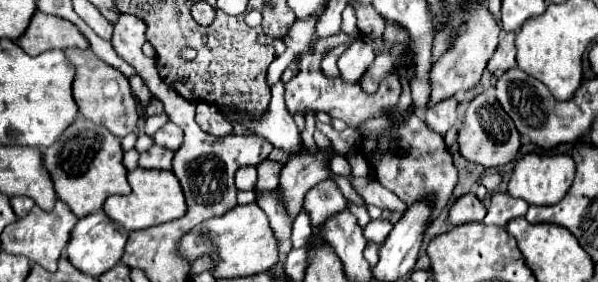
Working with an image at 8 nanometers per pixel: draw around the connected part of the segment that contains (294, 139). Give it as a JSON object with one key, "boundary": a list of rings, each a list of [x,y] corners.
{"boundary":[[[283,81],[275,83],[267,113],[257,121],[251,117],[245,117],[245,119],[241,119],[241,125],[253,129],[257,135],[265,137],[275,147],[289,149],[295,155],[301,149],[301,135],[299,135],[299,129],[297,129],[289,109],[285,107],[285,99],[283,99],[285,91],[283,89],[285,89]]]}

